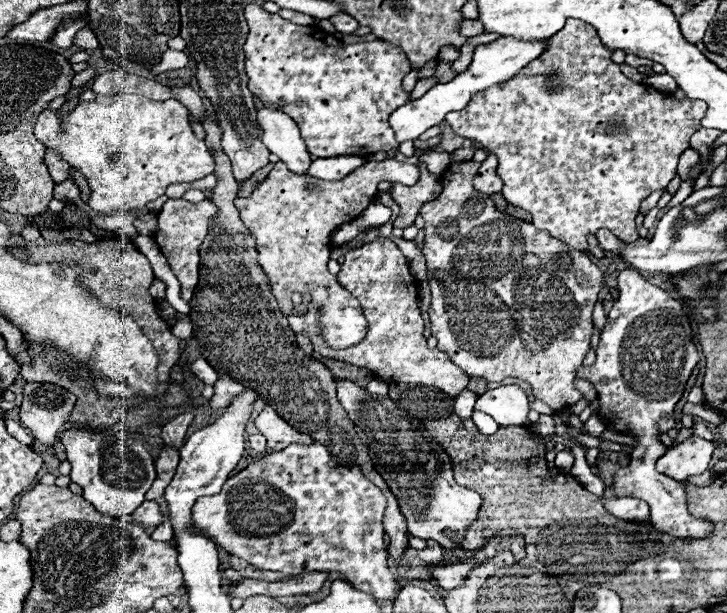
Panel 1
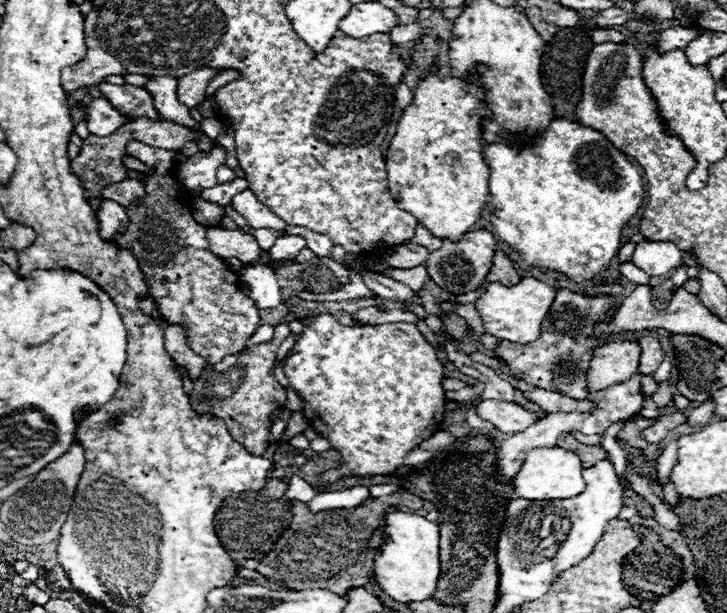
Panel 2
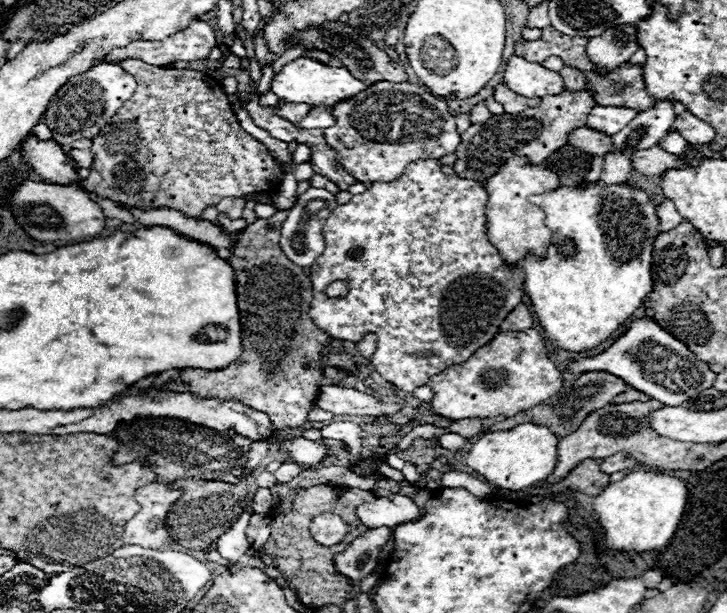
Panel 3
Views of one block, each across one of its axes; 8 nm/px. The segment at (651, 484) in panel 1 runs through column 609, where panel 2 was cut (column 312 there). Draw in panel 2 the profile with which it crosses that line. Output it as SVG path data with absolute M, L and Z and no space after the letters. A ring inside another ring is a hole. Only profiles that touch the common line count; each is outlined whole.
M310 314L306 326L302 320L290 320L290 330L296 334L302 332L302 336L290 350L284 374L304 400L304 418L308 424L328 438L332 448L342 454L340 468L322 474L324 482L336 482L350 474L392 474L402 466L410 450L440 430L446 404L442 388L444 366L416 324L396 322L382 326L342 326L330 314Z

